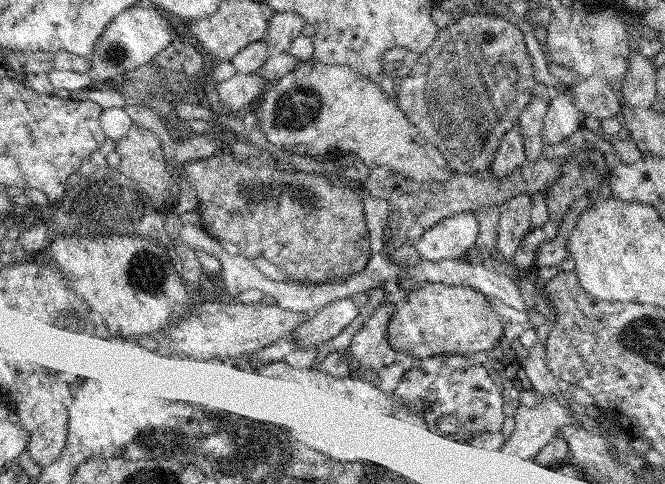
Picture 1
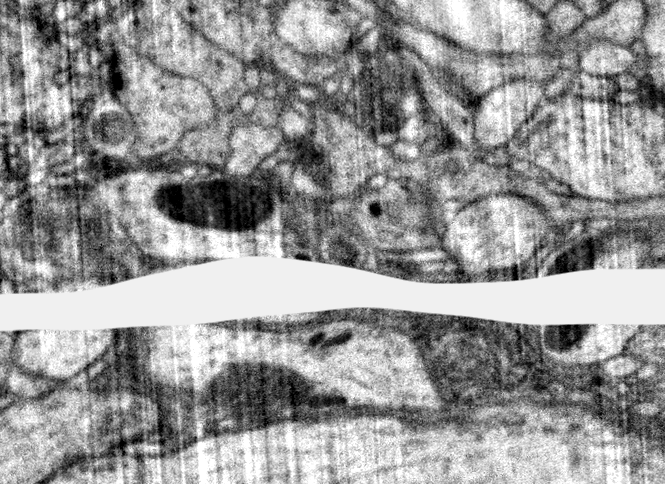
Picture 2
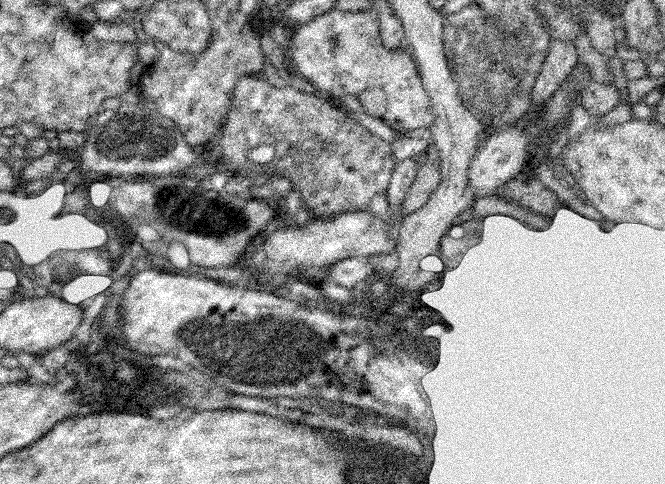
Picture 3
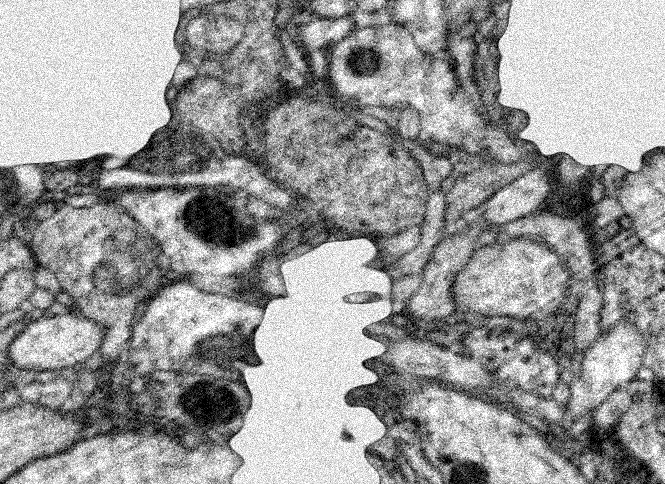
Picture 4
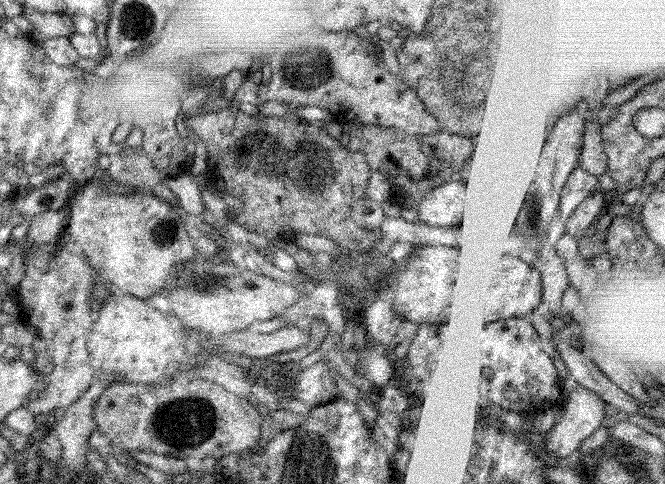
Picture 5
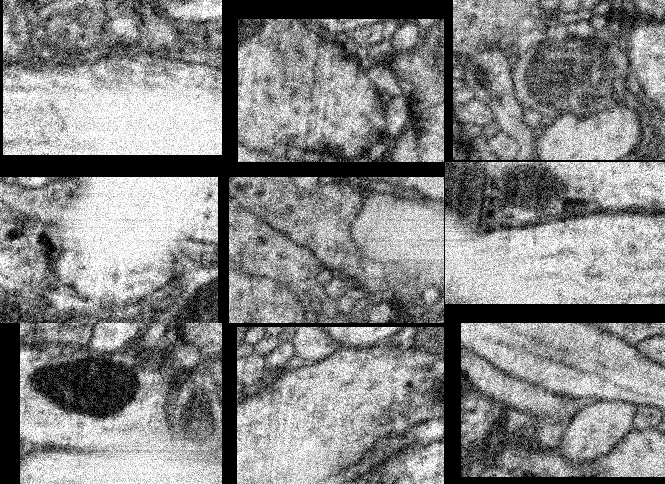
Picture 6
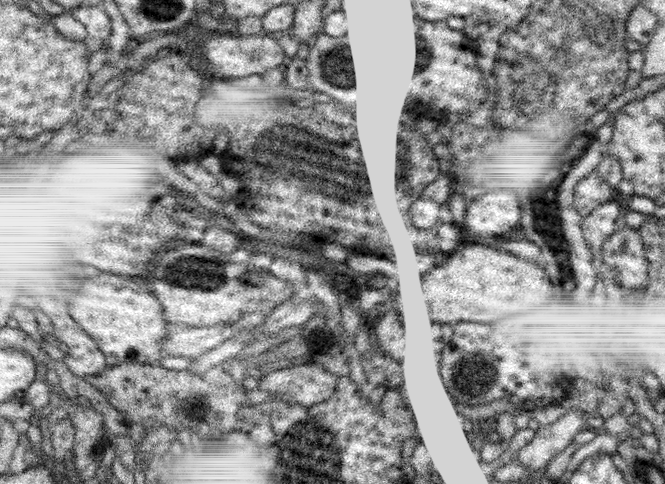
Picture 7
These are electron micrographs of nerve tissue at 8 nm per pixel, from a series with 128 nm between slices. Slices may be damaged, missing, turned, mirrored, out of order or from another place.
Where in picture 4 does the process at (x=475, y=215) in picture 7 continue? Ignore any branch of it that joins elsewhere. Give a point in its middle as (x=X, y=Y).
(x=525, y=194)

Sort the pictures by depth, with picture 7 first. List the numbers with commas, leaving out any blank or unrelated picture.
7, 5, 1, 4, 3, 2, 6

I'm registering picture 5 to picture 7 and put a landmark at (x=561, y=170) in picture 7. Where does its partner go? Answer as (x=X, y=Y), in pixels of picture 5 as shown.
(x=544, y=174)

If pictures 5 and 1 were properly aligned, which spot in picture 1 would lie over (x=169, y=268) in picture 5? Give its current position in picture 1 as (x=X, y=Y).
(x=145, y=305)

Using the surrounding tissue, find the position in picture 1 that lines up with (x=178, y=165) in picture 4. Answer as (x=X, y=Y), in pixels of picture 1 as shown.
(x=121, y=217)

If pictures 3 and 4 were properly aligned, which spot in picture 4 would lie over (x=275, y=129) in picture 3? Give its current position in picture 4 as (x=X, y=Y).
(x=312, y=144)

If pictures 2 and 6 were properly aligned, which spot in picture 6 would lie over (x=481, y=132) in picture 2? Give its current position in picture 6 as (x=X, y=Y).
(x=560, y=468)

